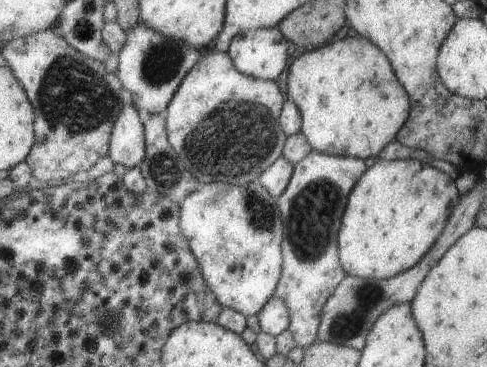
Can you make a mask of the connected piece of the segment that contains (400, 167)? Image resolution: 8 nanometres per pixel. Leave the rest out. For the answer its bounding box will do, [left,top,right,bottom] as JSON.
[337,159,458,279]

